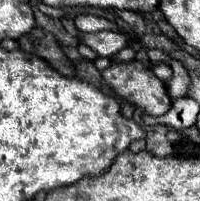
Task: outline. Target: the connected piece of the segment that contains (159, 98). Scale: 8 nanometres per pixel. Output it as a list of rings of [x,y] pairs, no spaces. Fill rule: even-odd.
[[[137,60],[127,64],[111,64],[101,72],[101,76],[121,98],[135,104],[149,116],[161,116],[171,108],[165,82],[161,82],[151,68]]]

